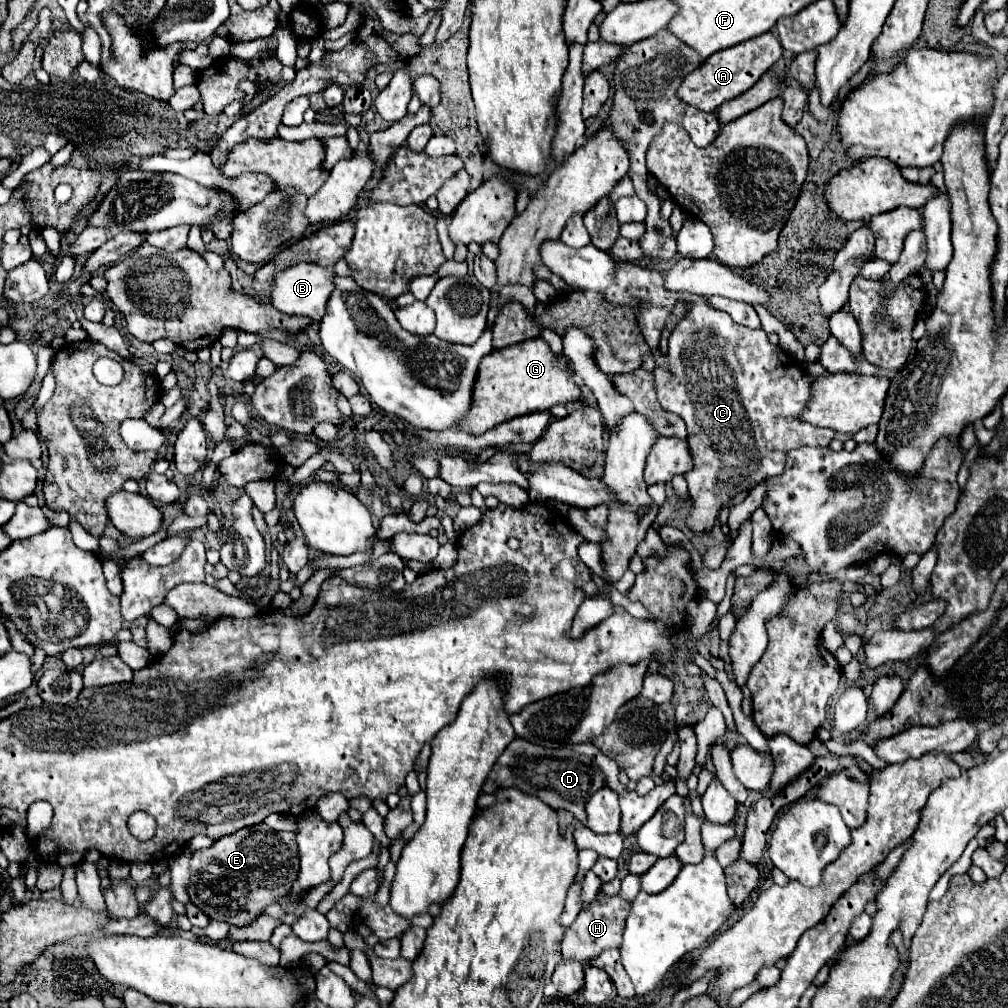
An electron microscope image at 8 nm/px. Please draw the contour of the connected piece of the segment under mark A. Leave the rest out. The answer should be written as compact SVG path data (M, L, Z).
M772 32L756 36L754 40L746 40L744 44L738 44L734 48L716 52L714 56L710 56L710 60L706 60L700 68L690 72L682 80L682 86L678 88L678 98L704 112L714 112L720 104L750 90L780 56L782 56L782 44Z

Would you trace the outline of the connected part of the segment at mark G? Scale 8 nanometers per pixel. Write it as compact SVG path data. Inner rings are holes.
M540 336L534 340L526 340L522 344L492 350L480 362L472 410L458 424L458 428L472 434L482 434L494 428L496 424L502 424L522 414L552 410L558 404L566 406L580 402L582 390L578 384L570 380L572 374L574 372L570 368L570 360L564 354L552 352L548 342L544 342Z

